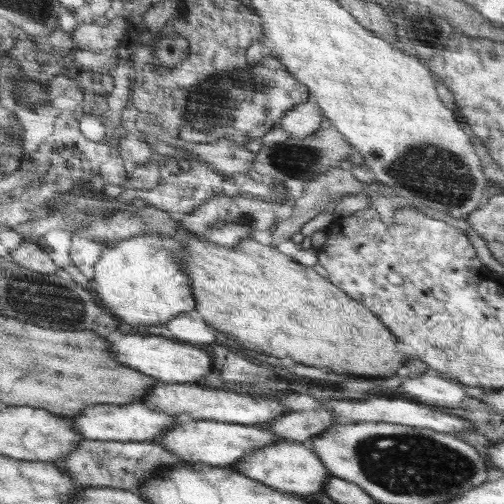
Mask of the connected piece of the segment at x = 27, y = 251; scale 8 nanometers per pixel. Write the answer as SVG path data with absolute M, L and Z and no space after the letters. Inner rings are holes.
M23 240L18 248L7 252L6 258L8 261L14 261L24 268L42 274L56 274L58 270L48 252L29 240Z

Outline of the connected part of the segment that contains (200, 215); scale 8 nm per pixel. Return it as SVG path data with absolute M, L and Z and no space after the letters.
M265 180L268 185L268 194L257 196L250 194L236 195L228 197L224 194L210 197L202 205L192 209L190 213L179 215L178 221L182 228L190 234L196 234L198 238L204 238L216 246L226 246L227 248L236 248L236 244L242 241L242 238L252 238L254 232L264 232L276 228L279 223L276 215L275 206L291 203L288 200L288 191L282 181Z

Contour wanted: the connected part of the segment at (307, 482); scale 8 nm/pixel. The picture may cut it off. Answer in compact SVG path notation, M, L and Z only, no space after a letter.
M286 440L279 444L273 444L272 447L258 450L252 455L226 466L226 468L238 471L239 474L249 476L249 478L258 480L269 487L274 487L278 491L303 496L318 492L333 476L330 470L326 469L323 460L314 451L304 447L300 442L294 443Z

